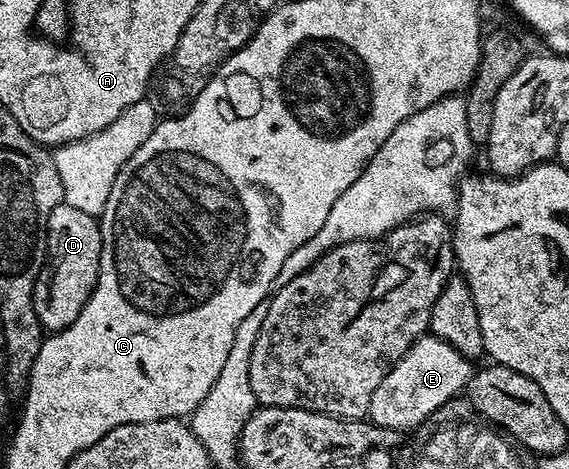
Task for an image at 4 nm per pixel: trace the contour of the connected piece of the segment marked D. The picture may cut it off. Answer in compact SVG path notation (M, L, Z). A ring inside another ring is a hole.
M59 203L53 213L49 213L47 222L47 237L45 240L45 258L43 268L39 271L39 276L33 289L33 309L41 321L41 325L48 332L64 331L85 309L89 301L91 291L97 285L99 276L99 266L101 265L101 229L99 219L89 213L81 213L81 209L73 209L73 205Z

